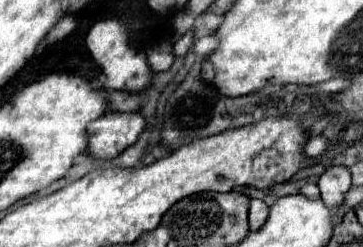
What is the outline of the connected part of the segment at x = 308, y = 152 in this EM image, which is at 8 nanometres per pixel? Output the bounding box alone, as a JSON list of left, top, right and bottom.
[302,136,328,158]

